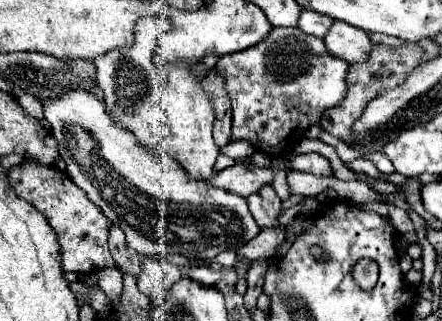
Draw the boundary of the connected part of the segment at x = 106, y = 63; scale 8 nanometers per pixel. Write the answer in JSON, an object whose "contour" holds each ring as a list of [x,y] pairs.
{"contour":[[[143,17],[141,21],[137,21],[135,25],[135,45],[129,49],[119,49],[119,51],[111,51],[105,53],[101,57],[97,57],[95,69],[97,69],[97,85],[101,87],[101,91],[105,93],[105,107],[107,113],[111,115],[111,119],[115,123],[119,123],[119,127],[131,131],[135,135],[135,139],[145,147],[151,149],[159,155],[167,155],[171,159],[175,159],[185,173],[195,179],[195,181],[205,181],[209,177],[213,177],[217,173],[215,169],[215,161],[219,155],[219,147],[213,141],[211,129],[213,129],[213,103],[209,101],[209,97],[205,97],[205,91],[201,89],[201,81],[189,71],[189,63],[171,63],[171,71],[161,71],[159,67],[153,65],[151,57],[157,45],[157,39],[161,37],[161,33],[165,31],[165,27],[169,27],[167,21],[157,19],[157,17]]]}

